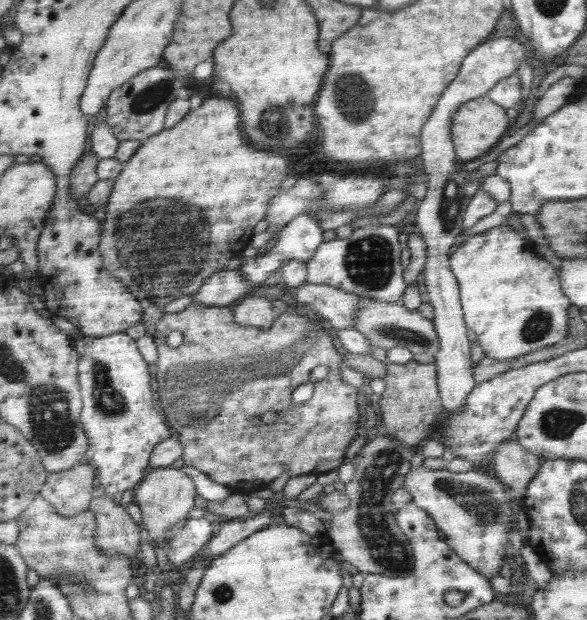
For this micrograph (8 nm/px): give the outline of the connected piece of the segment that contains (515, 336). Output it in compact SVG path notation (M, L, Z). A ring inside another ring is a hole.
M507 224L471 235L454 247L448 262L459 286L465 326L476 334L477 342L486 356L507 361L556 345L565 339L570 299L559 286L553 262L549 262L549 258L541 254L537 242L533 242L533 238L525 237L521 230L512 229Z

